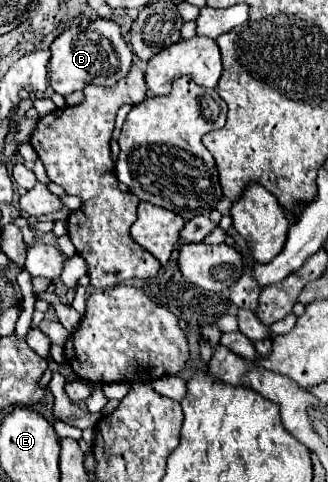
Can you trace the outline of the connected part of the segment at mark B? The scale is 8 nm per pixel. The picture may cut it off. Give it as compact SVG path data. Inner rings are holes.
M101 18L91 22L85 30L69 28L55 38L55 42L51 44L49 84L61 96L83 90L87 84L113 86L129 74L131 64L133 64L133 52L125 44L119 26L113 20Z

